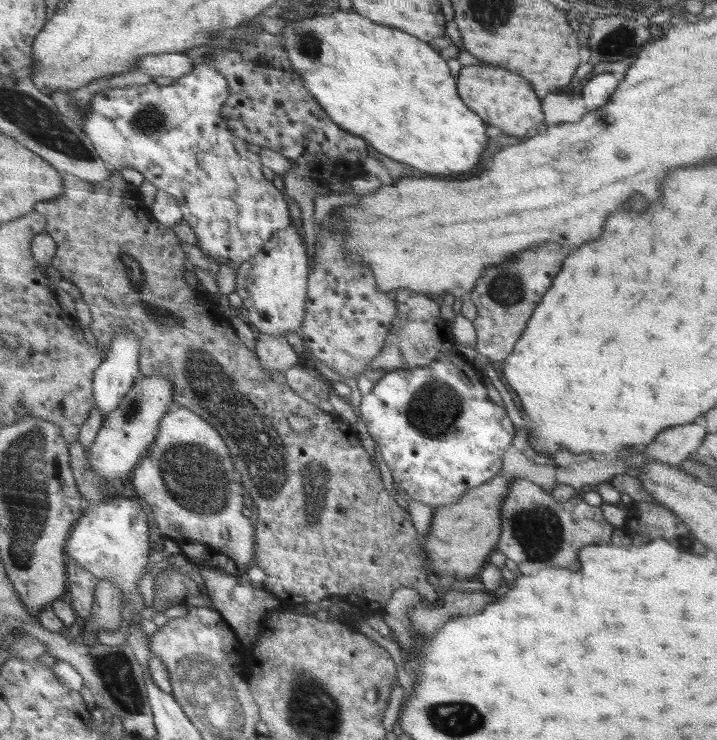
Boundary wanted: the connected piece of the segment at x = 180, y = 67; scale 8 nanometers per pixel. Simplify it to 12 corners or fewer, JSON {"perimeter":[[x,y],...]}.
{"perimeter":[[182,52],[139,58],[133,70],[177,79],[195,61]]}

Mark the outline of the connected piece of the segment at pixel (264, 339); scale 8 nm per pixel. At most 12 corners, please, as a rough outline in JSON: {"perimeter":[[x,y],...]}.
{"perimeter":[[259,333],[259,365],[284,372],[303,363],[285,336]]}

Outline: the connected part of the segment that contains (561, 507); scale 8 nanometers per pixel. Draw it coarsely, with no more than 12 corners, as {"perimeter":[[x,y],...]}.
{"perimeter":[[518,477],[496,550],[523,575],[580,568],[615,529],[575,495],[559,503]]}

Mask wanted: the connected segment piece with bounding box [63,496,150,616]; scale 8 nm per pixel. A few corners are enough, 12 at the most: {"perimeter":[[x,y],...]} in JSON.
{"perimeter":[[137,497],[85,507],[67,560],[110,579],[140,614],[150,554]]}

